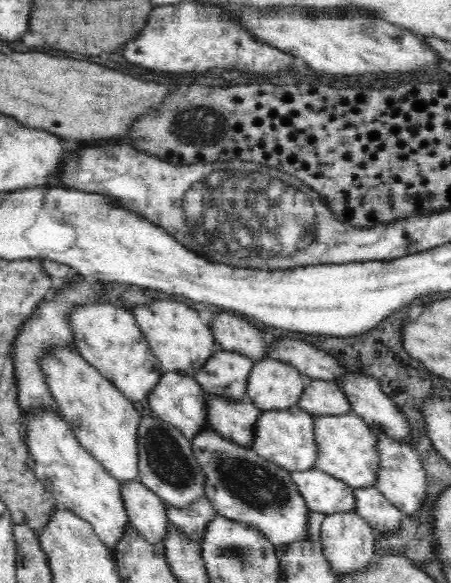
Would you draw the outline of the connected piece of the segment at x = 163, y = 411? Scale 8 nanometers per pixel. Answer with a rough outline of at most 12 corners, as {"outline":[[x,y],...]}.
{"outline":[[165,372],[147,400],[188,440],[209,428],[195,378]]}

